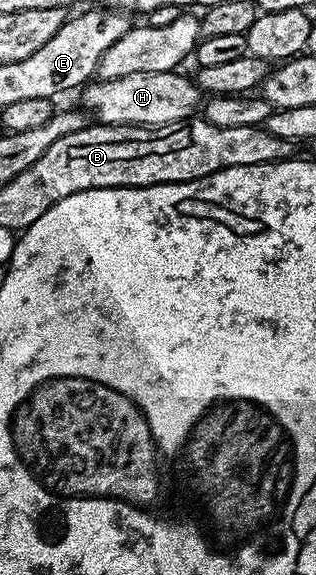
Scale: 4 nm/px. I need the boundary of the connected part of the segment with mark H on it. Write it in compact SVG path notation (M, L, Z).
M180 71L148 72L147 74L127 74L118 80L101 80L88 85L80 93L86 109L97 112L96 119L102 124L179 124L190 119L203 99L203 93L192 79L180 76Z

